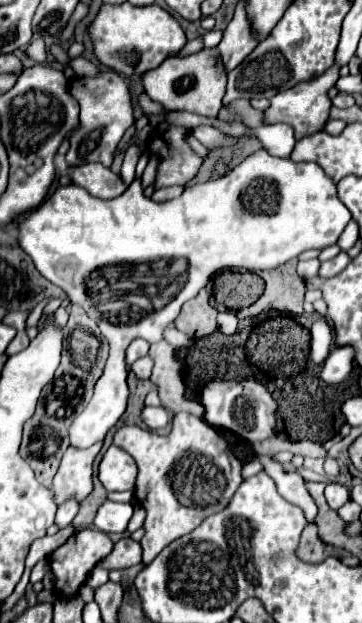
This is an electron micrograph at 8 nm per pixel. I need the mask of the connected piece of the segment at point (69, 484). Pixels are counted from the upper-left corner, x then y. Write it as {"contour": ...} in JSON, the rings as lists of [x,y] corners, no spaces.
{"contour":[[[101,442],[85,450],[69,448],[63,454],[63,460],[53,478],[53,488],[51,488],[57,506],[65,504],[67,500],[83,502],[91,494],[93,490],[91,464],[99,450],[101,450]]]}

